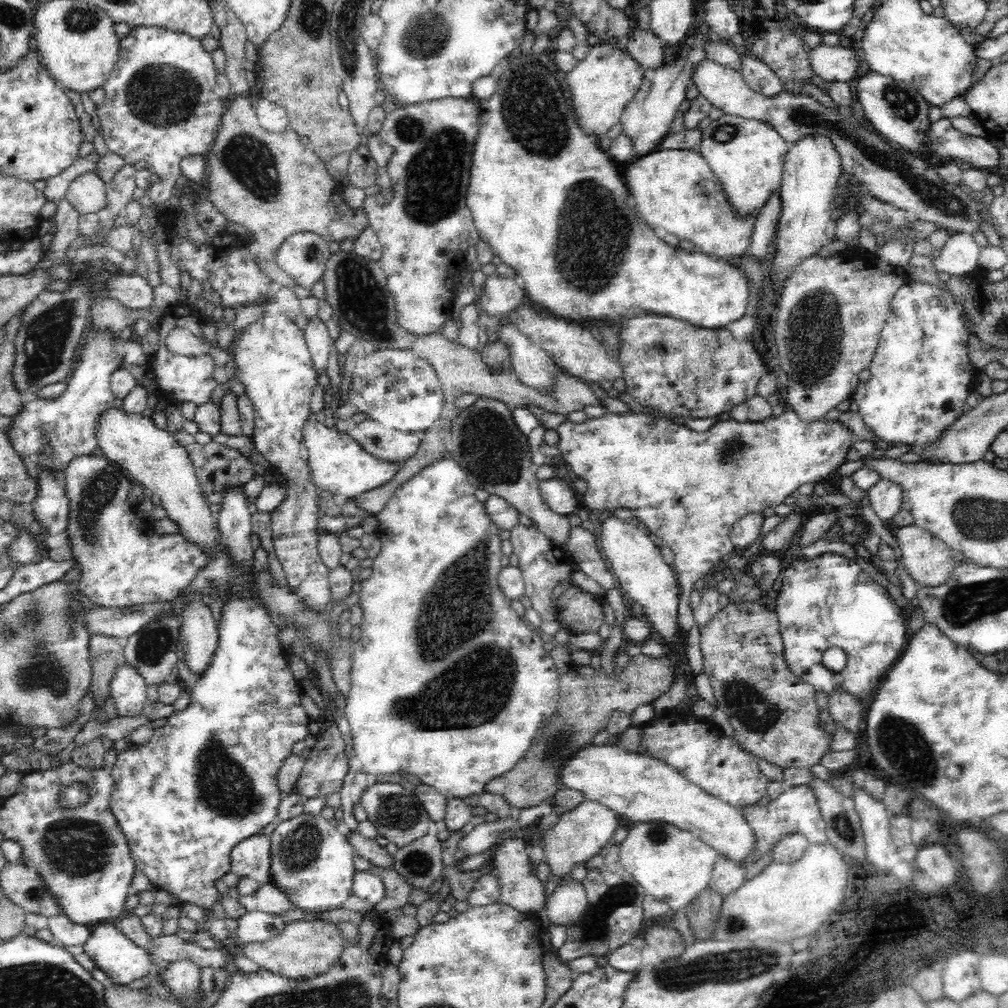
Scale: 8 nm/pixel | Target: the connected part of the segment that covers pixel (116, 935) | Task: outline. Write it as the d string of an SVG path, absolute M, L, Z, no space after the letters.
M101 921L96 923L89 939L83 944L84 950L96 963L97 968L102 969L114 984L126 985L136 978L142 978L152 969L152 957L146 949L136 945L132 939L126 937L122 930L118 929L115 922Z

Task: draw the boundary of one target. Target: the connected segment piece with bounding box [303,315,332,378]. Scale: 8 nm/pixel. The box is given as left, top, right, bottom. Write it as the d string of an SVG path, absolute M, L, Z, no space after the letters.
M317 315L308 319L308 326L304 328L303 332L312 362L314 363L314 369L316 369L317 378L322 371L326 370L332 338L327 330L327 326L325 326L325 322Z

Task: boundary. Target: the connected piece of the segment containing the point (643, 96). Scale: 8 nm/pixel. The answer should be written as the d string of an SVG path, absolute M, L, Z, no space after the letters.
M700 34L700 38L696 40L696 46L688 50L688 58L680 56L674 62L668 62L664 66L650 68L650 70L644 72L640 90L634 95L634 98L630 99L619 118L623 133L627 134L632 141L633 153L630 155L628 162L656 151L658 142L670 133L670 124L676 118L678 106L686 98L686 88L692 86L695 69L700 62L705 60L706 48L704 48L704 38L706 38L706 34L704 36Z

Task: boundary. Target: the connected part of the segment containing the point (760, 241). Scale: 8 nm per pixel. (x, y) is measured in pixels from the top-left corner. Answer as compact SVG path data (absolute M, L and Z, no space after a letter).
M774 192L756 218L751 241L747 248L748 253L757 258L760 263L770 256L770 244L774 241L781 212L781 196Z

